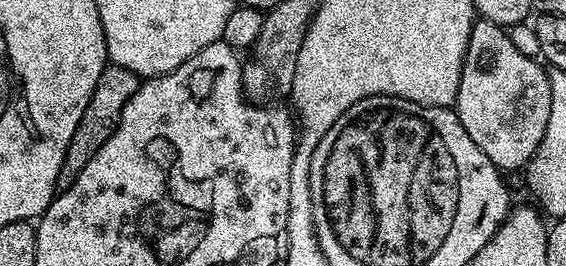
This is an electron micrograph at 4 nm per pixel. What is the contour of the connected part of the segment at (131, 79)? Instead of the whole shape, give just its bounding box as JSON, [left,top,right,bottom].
[57,64,141,191]

